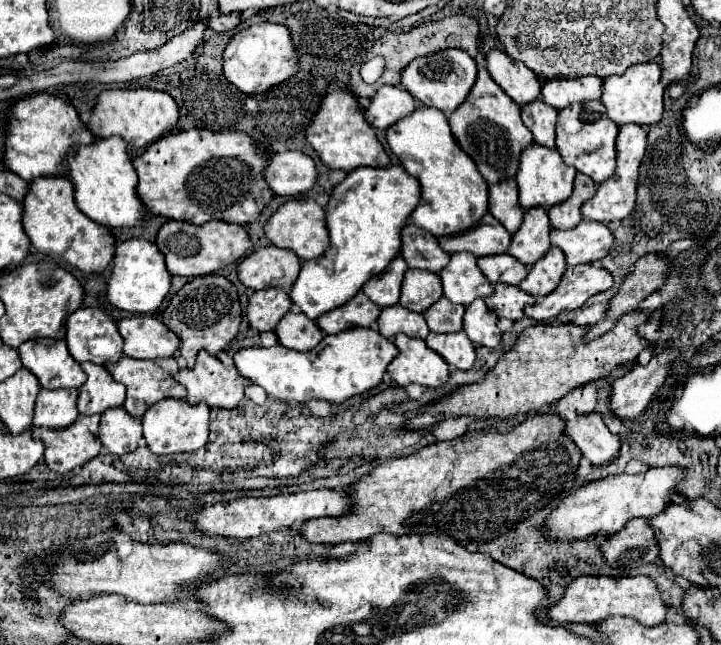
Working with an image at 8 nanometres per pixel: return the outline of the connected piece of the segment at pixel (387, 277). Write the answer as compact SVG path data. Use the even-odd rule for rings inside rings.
M398 255L392 265L388 265L388 269L378 275L372 277L362 291L366 293L366 297L370 301L374 301L378 307L386 309L390 305L396 305L400 301L400 289L402 289L402 281L404 281L404 273L408 271L406 261Z

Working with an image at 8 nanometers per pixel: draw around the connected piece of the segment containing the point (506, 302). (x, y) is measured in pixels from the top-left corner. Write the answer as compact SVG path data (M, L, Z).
M496 283L494 285L494 295L490 295L486 299L486 305L498 315L498 317L506 317L512 321L518 321L524 317L524 307L526 305L534 305L536 299L528 293L524 293L520 287L512 287L512 285L504 285L504 283Z

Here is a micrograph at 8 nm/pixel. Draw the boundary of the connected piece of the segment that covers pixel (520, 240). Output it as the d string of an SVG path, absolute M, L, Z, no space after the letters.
M536 207L526 211L522 227L512 235L512 245L508 253L518 261L522 261L524 265L534 265L552 247L550 231L552 231L552 225L544 209Z

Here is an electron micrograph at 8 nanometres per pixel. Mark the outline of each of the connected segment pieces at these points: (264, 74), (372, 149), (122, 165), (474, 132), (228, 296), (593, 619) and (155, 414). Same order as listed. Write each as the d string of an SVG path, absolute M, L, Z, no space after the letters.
M262 23L242 29L232 37L224 51L224 75L240 91L248 95L264 93L274 85L280 85L298 73L298 53L292 43L290 29L284 25Z
M331 83L327 89L326 97L322 101L320 111L316 113L312 125L306 129L308 143L318 151L324 165L330 169L344 169L354 171L356 167L388 167L390 157L384 151L382 143L376 139L374 127L368 125L364 111L360 109L356 97L343 83Z
M120 137L102 139L96 141L96 145L80 145L68 157L68 169L70 169L70 181L76 191L76 205L86 217L114 231L126 227L130 229L140 227L144 223L148 211L142 205L140 197L136 195L136 185L138 185L136 169Z
M478 65L478 79L468 99L448 117L448 123L460 147L474 159L488 185L496 185L502 179L514 177L522 151L534 143L532 133L522 123L520 107L508 95L504 95L504 91L492 81L490 73L482 65Z
M222 275L196 277L170 299L170 305L166 307L162 317L168 329L180 337L180 355L188 361L188 367L192 367L196 363L196 355L202 349L206 349L210 355L218 355L236 339L242 319L236 285Z
M636 575L636 577L578 577L574 579L566 595L548 609L546 613L556 623L600 623L606 617L634 617L642 625L660 625L666 619L666 603L662 599L662 593L656 585L656 581L648 575Z
M162 399L154 403L142 417L142 429L148 449L156 455L164 455L164 453L196 451L204 447L208 441L208 415L210 407L204 403L190 405L188 401L180 399Z

